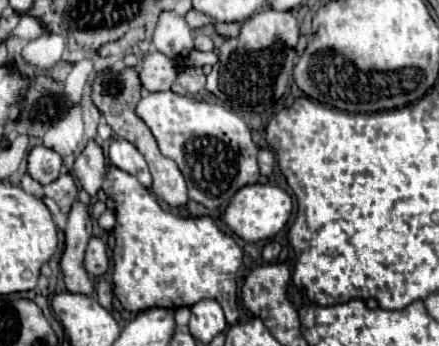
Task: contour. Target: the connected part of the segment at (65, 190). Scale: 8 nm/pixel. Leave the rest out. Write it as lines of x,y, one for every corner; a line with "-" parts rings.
69,172
61,174
57,180
43,186
43,190
45,190
45,196
53,198
59,204
61,212
65,212
65,214
71,210
73,202
77,200
77,186
75,186
75,180

